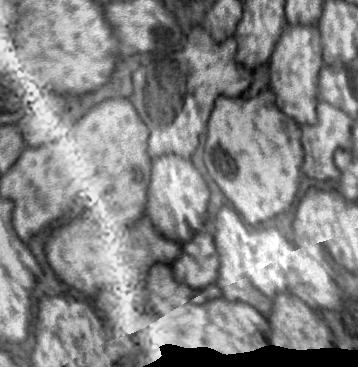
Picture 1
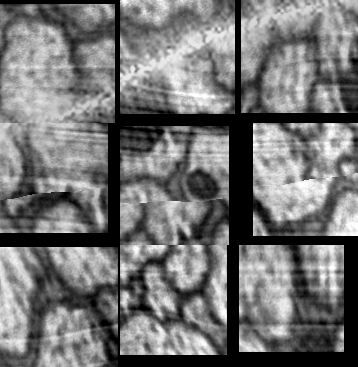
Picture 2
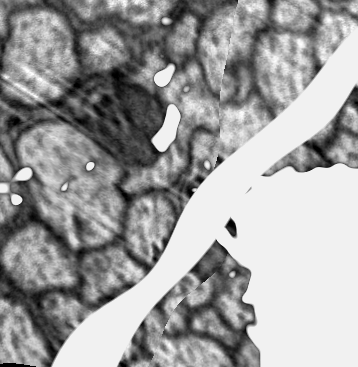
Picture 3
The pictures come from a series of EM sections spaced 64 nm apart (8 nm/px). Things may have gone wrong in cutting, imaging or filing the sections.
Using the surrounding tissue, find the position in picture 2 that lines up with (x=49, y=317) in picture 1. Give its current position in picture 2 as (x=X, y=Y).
(x=52, y=329)

